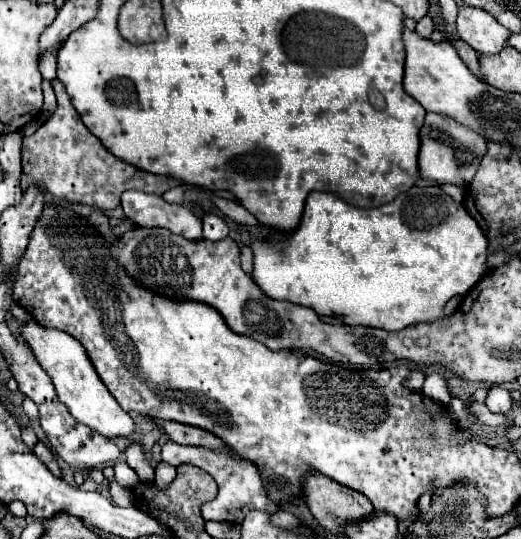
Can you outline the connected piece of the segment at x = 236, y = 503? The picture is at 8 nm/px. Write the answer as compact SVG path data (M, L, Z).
M167 441L161 447L161 457L165 463L179 467L183 463L201 467L203 471L207 471L219 485L219 495L213 501L207 501L201 507L203 519L205 521L229 521L229 523L243 523L247 511L251 509L263 509L267 513L275 513L279 509L279 505L271 503L265 495L265 489L261 485L261 477L259 471L255 469L255 465L251 461L245 459L233 459L229 453L221 453L221 451L211 451L205 447L183 447L179 443Z

